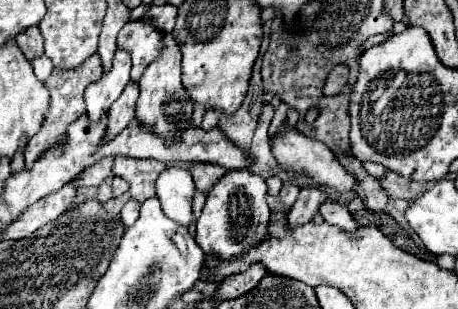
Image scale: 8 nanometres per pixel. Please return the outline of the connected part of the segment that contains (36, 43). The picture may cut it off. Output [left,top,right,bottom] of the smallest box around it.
[17,25,43,59]

